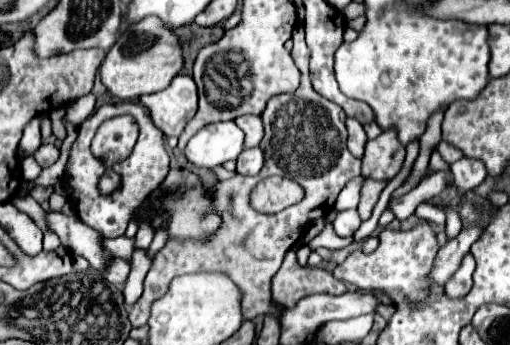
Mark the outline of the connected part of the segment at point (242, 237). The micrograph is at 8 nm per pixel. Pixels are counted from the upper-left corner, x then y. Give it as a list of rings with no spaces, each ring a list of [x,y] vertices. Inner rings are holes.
[[[303,26],[296,27],[298,28],[292,34],[292,58],[302,72],[302,84],[294,94],[274,96],[260,114],[264,124],[264,138],[260,142],[260,148],[264,150],[264,168],[256,176],[234,176],[222,182],[218,180],[212,186],[212,192],[206,188],[208,198],[214,204],[214,212],[222,218],[220,228],[198,240],[168,238],[164,248],[152,260],[152,268],[144,280],[144,294],[128,314],[132,326],[144,326],[148,322],[152,302],[168,292],[172,278],[206,270],[222,270],[240,286],[240,290],[244,292],[242,314],[246,320],[252,320],[256,316],[280,318],[282,308],[274,304],[270,284],[282,264],[286,250],[290,250],[300,240],[306,224],[322,218],[334,208],[334,202],[344,184],[360,174],[360,160],[354,158],[346,148],[346,114],[340,106],[322,98],[312,88],[310,50],[305,42]],[[268,176],[292,178],[304,188],[304,198],[296,206],[290,206],[288,210],[282,210],[278,214],[256,212],[254,208],[250,208],[248,196],[250,190]]]

